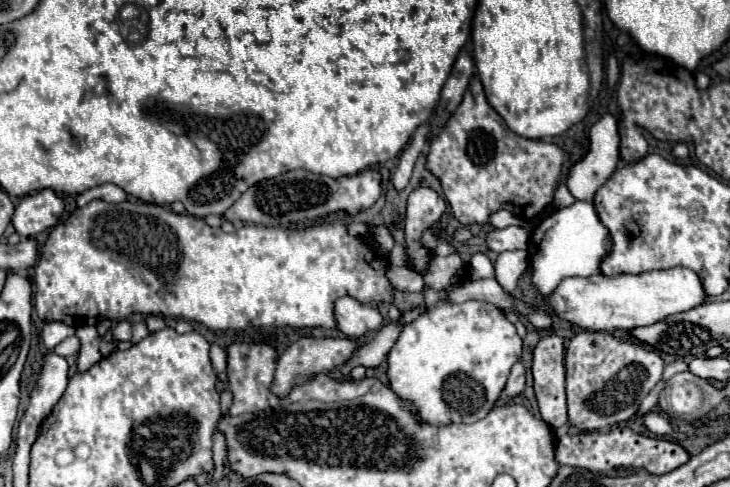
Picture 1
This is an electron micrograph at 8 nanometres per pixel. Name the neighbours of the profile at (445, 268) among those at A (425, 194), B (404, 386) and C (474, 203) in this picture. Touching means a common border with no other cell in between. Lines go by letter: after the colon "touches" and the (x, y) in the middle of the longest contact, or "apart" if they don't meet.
A: touches (428, 265)
B: touches (448, 283)
C: apart

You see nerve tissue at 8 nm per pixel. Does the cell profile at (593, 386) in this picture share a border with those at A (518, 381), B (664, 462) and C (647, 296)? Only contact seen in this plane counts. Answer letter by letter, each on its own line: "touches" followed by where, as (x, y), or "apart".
A: apart
B: touches (604, 429)
C: touches (602, 330)

